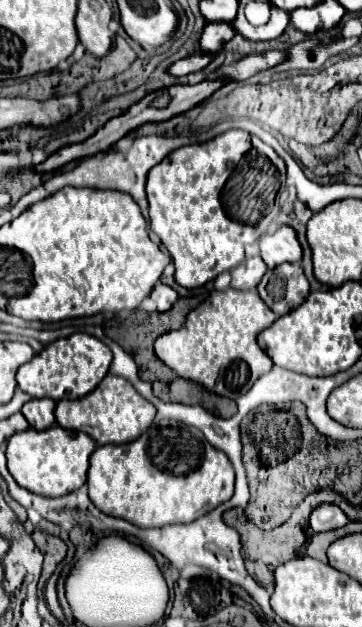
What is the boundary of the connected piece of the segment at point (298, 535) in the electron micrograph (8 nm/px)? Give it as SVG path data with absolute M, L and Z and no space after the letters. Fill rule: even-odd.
M324 489L324 491L318 491L318 493L312 493L312 495L308 495L296 509L294 509L294 513L292 513L292 517L284 523L284 525L280 525L280 527L276 527L276 529L272 529L272 531L262 531L262 529L258 529L252 521L248 521L246 517L240 517L240 513L236 511L236 509L232 509L230 513L226 513L226 519L228 519L228 525L230 527L234 527L238 533L240 533L240 537L242 537L242 547L244 547L244 557L246 557L246 571L260 583L260 585L264 585L264 587L272 587L274 585L274 569L278 567L278 565L282 565L282 563L286 563L286 561L290 561L290 559L296 559L298 555L300 555L300 549L302 549L302 545L306 543L306 531L302 529L302 527L308 527L308 517L310 517L310 513L312 513L312 509L316 507L316 505L320 505L320 503L340 503L340 507L342 507L342 495L338 495L338 493L334 493L334 491L330 491L330 489Z

